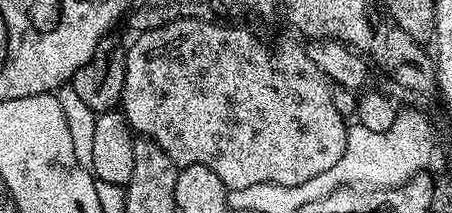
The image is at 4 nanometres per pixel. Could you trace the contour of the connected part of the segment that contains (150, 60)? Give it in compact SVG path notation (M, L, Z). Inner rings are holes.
M211 19L203 20L175 20L158 30L139 33L132 45L127 45L124 61L126 74L124 75L124 89L120 95L119 107L133 133L154 141L165 154L180 168L201 164L212 168L218 178L230 190L242 186L255 184L277 184L278 186L302 186L302 182L310 182L310 178L318 178L318 174L326 174L330 166L338 163L338 158L348 145L348 129L346 117L338 114L332 97L333 83L328 79L314 62L304 52L303 47L297 48L267 48L258 37L244 28L227 28L224 24L211 24Z

